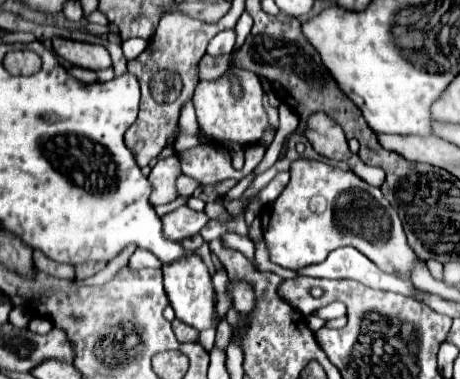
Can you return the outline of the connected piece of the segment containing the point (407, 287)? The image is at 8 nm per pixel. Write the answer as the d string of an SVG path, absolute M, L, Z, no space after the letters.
M355 247L337 249L323 263L297 269L297 275L327 277L327 279L353 279L371 289L393 291L393 293L401 293L405 297L415 297L415 293L417 293L417 289L413 287L413 283L409 279L403 279L395 273L381 271L375 263L371 263Z

